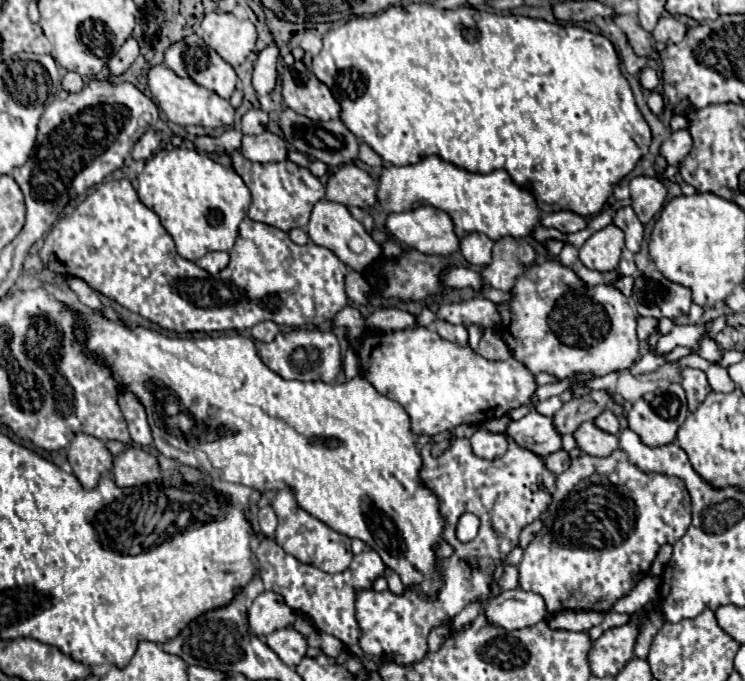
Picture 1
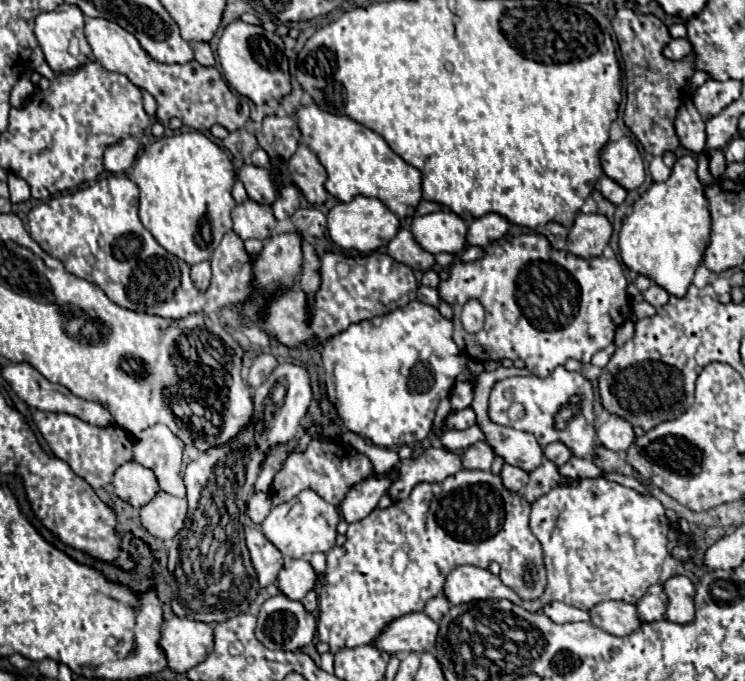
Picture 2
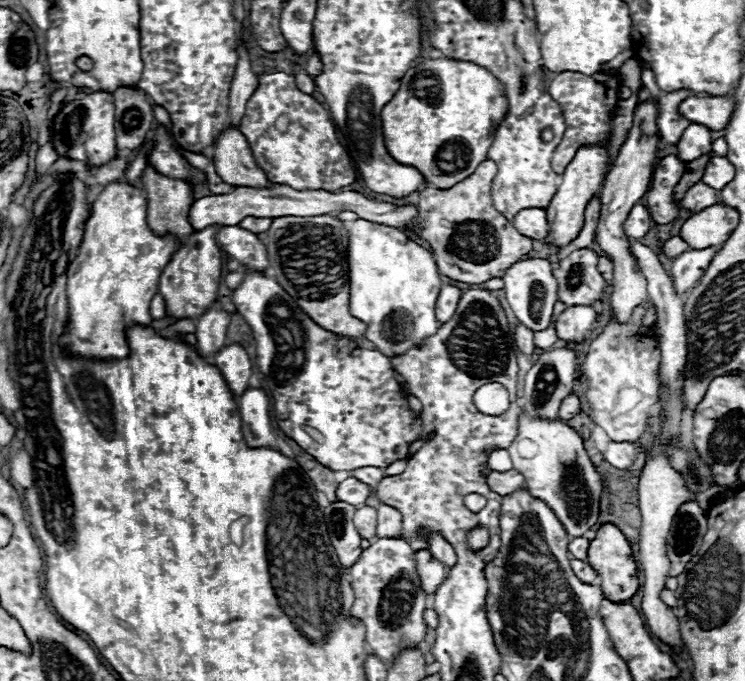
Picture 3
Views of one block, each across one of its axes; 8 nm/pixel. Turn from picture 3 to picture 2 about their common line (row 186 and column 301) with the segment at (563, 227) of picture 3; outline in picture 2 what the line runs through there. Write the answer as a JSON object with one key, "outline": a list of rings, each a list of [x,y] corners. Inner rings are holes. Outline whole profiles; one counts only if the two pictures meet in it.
{"outline":[[[306,560],[288,562],[278,574],[278,588],[292,600],[302,600],[314,588],[318,574]]]}

